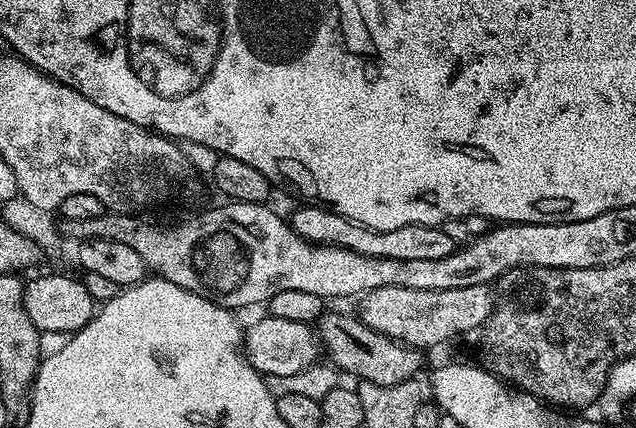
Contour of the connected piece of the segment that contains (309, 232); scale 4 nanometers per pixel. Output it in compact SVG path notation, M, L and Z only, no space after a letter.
M306 203L303 206L303 209L296 210L292 215L289 214L288 224L299 237L303 237L306 241L312 241L316 245L339 245L341 249L351 249L360 255L379 257L380 259L404 259L405 261L444 259L448 255L452 255L456 248L456 242L447 235L445 228L437 225L405 225L404 227L396 227L396 231L376 231L358 225L355 221L350 221L348 218L340 216L339 213L335 213L333 209L325 208L321 204Z

